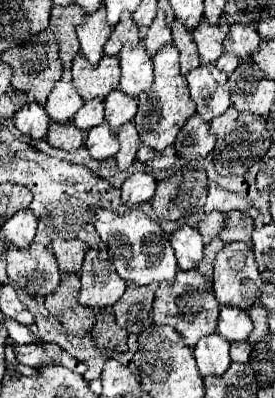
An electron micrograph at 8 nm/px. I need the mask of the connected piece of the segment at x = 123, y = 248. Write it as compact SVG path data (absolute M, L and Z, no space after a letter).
M97 207L95 215L95 229L101 235L103 243L107 245L117 273L131 283L137 285L149 285L153 281L173 281L173 275L177 273L177 259L173 253L173 247L169 243L167 233L161 229L157 221L153 221L149 215L145 215L139 209L133 209L129 213L115 213L115 211L105 211Z

